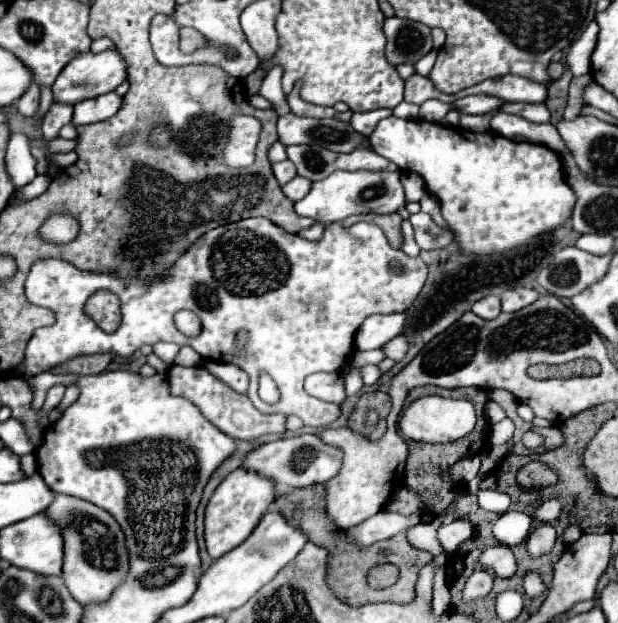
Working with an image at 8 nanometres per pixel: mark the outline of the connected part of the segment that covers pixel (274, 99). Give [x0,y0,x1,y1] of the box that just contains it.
[260,64,290,114]

